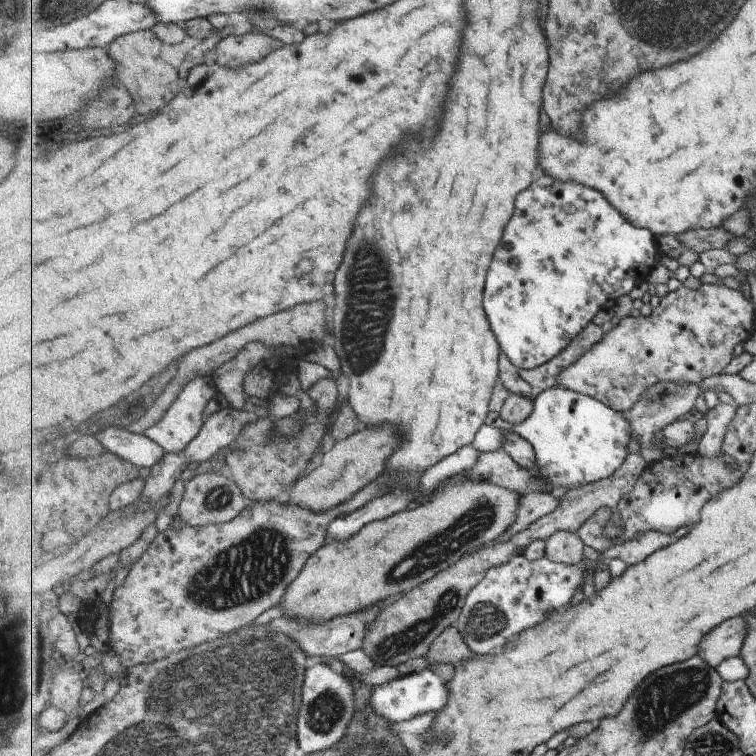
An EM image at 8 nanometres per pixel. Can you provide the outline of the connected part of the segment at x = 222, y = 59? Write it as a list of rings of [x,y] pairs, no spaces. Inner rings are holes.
[[[251,31],[243,36],[233,36],[223,38],[215,47],[219,66],[229,66],[229,68],[245,68],[253,62],[263,60],[271,52],[283,48],[283,42],[269,36],[269,34]]]

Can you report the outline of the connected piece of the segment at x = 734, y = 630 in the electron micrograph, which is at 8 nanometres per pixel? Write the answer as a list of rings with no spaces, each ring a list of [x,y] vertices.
[[[743,616],[731,618],[729,622],[725,622],[725,626],[717,626],[717,630],[709,634],[705,642],[701,642],[699,656],[705,658],[709,666],[718,668],[727,658],[740,656],[747,640],[747,624]]]

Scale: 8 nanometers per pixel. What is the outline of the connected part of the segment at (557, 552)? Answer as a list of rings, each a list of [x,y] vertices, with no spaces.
[[[559,531],[555,532],[547,540],[545,557],[559,564],[569,564],[577,566],[583,560],[583,550],[585,550],[585,540],[579,532]]]

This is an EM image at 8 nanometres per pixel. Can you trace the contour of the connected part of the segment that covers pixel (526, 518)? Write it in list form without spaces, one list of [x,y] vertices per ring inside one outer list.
[[[529,491],[526,495],[521,497],[520,513],[517,514],[517,520],[512,528],[507,530],[501,538],[488,544],[488,546],[495,546],[497,542],[507,542],[511,540],[515,534],[519,534],[521,530],[526,530],[537,522],[539,518],[548,516],[551,512],[555,512],[563,498],[555,498],[550,493],[541,493],[536,491]]]

